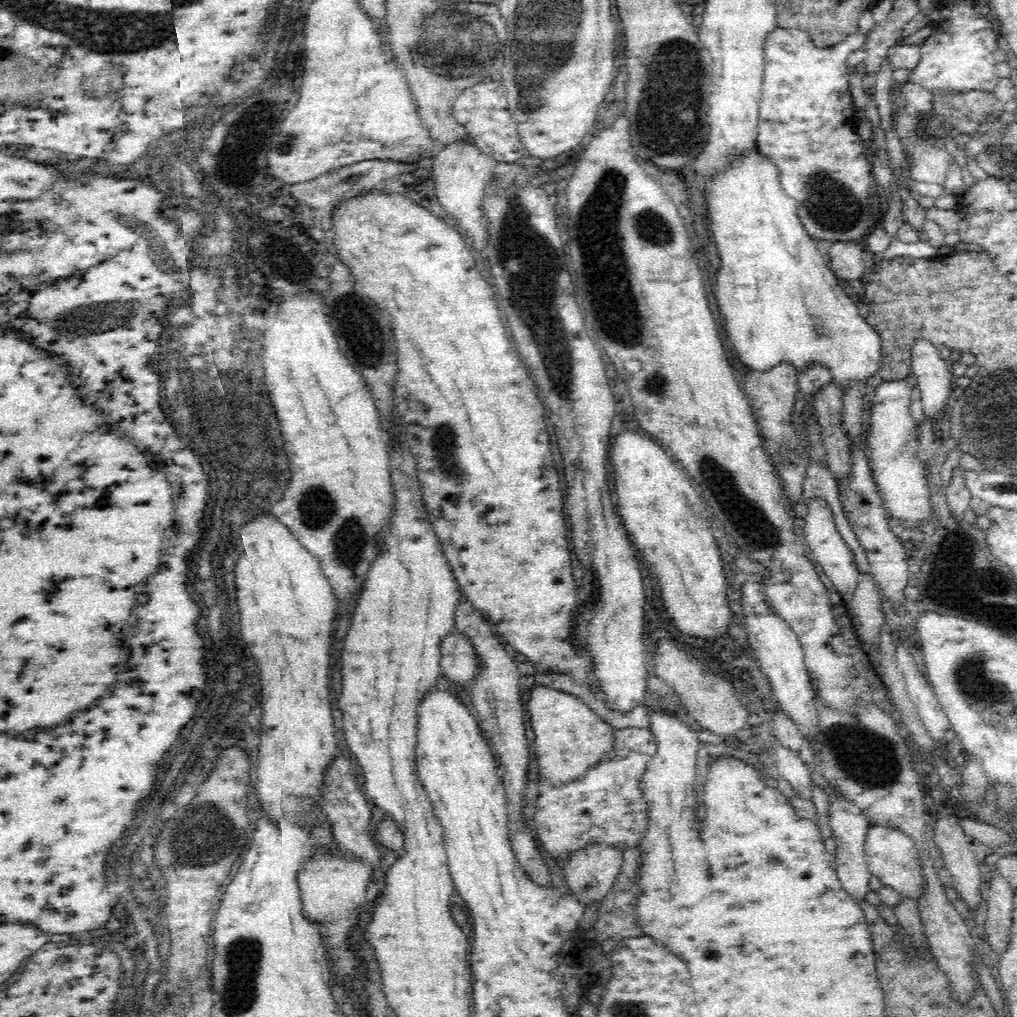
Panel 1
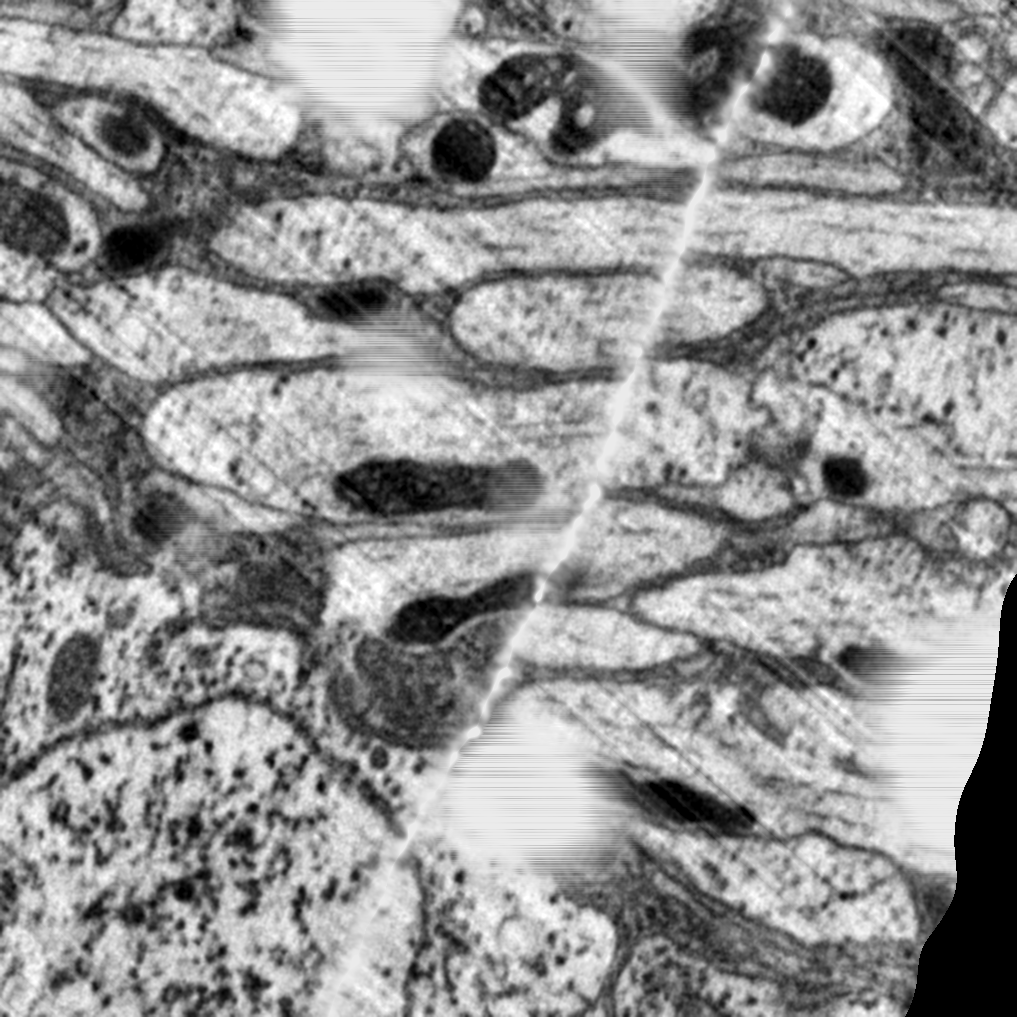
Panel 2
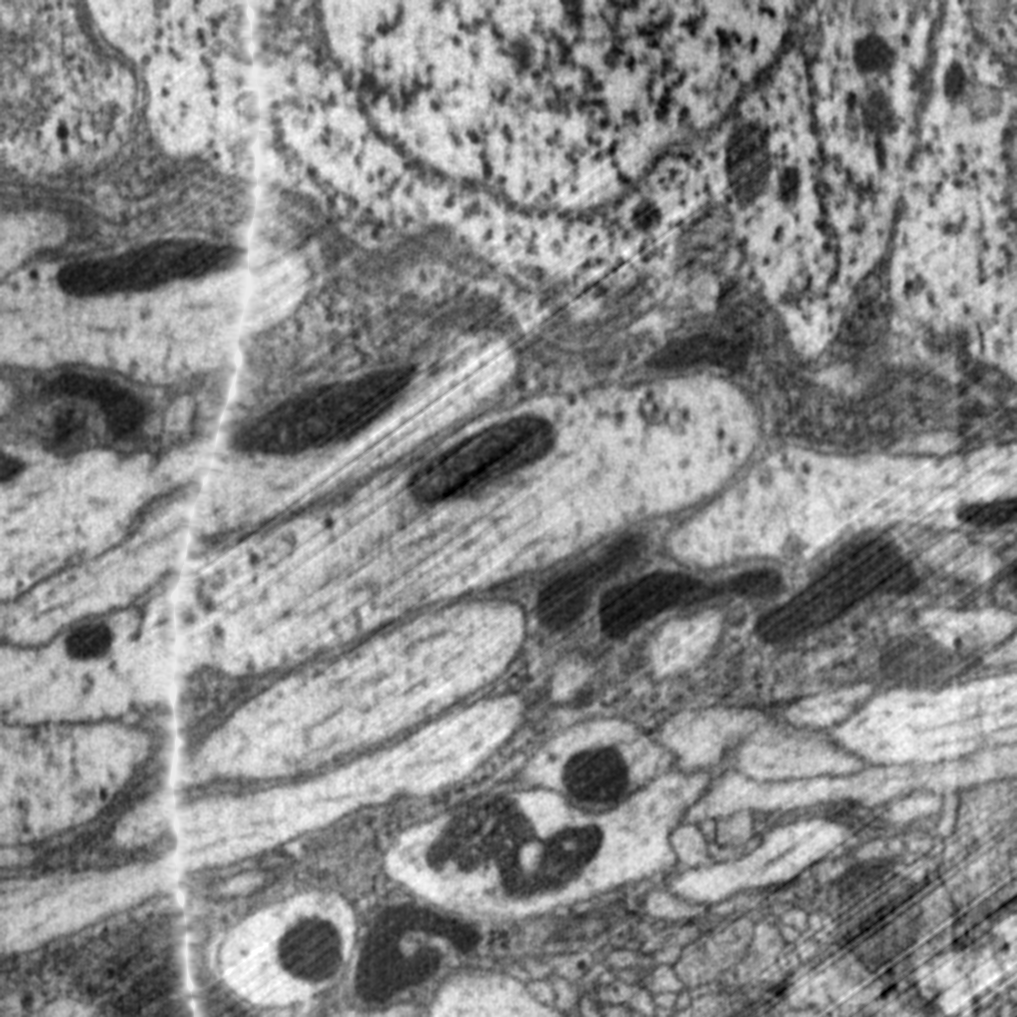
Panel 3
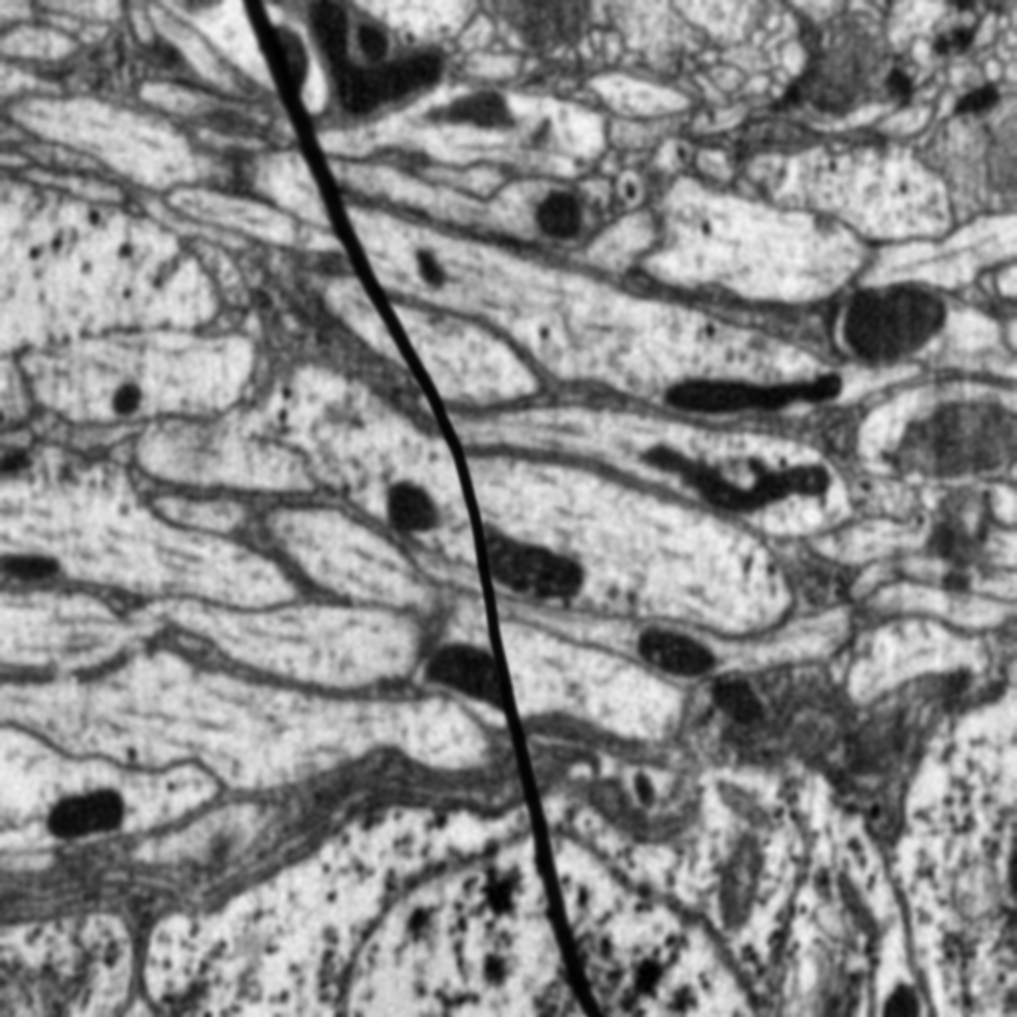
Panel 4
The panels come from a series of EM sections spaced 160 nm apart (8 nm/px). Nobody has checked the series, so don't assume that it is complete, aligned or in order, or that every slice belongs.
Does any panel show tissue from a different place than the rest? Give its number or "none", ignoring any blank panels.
none

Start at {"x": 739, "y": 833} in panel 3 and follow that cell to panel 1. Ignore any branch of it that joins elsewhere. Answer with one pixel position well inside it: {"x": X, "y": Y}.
{"x": 846, "y": 259}

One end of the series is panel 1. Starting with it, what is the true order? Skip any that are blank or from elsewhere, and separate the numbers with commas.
1, 4, 2, 3

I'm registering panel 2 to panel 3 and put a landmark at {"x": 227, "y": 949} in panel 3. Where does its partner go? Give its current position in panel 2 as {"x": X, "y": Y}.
{"x": 864, "y": 120}

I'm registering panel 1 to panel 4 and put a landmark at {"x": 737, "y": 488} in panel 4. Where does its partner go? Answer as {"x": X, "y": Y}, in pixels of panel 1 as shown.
{"x": 511, "y": 258}

